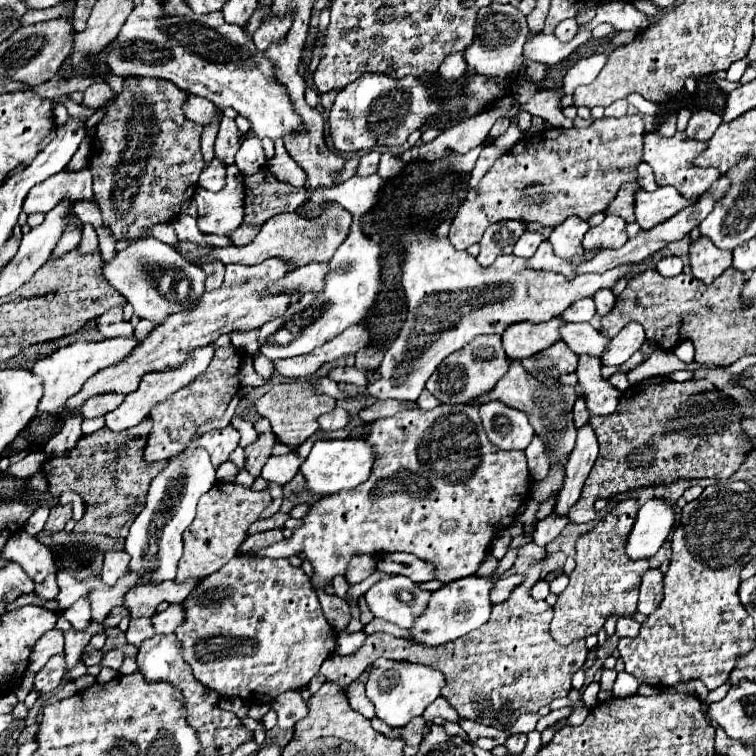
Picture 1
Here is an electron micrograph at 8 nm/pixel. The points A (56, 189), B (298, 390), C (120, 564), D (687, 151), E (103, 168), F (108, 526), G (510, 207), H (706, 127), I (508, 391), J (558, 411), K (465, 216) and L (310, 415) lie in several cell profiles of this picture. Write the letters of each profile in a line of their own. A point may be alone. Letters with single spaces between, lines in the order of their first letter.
A
B L
C
D
E
F
G K
H
I J

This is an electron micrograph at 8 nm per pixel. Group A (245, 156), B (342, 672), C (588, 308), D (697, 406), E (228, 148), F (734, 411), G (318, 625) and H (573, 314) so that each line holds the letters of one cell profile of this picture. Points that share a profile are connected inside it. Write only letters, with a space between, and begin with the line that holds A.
A
B
C H
D F
E
G

